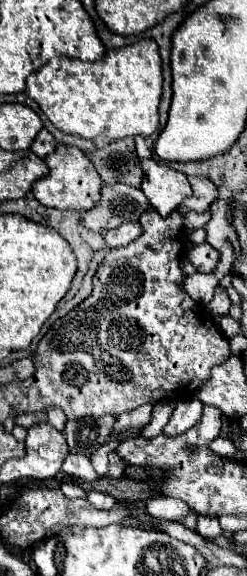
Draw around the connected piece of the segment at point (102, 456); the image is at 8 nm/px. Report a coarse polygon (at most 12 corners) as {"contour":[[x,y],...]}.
{"contour":[[110,440],[90,456],[94,470],[110,477],[108,456],[121,441]]}

